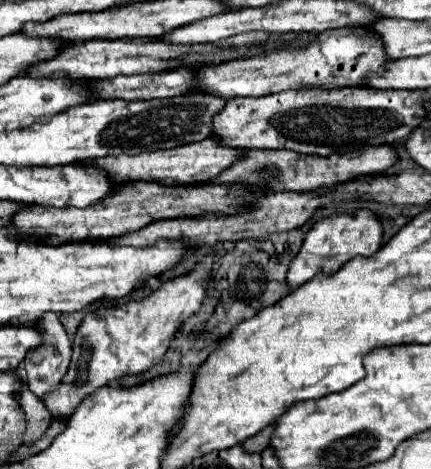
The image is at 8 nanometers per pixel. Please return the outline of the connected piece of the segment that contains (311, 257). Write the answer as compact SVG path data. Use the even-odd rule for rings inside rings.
M356 209L354 213L334 213L314 223L312 229L306 233L298 255L290 261L286 281L294 289L310 281L316 273L334 273L356 255L370 257L380 247L382 247L382 223L376 213L372 213L370 209Z

